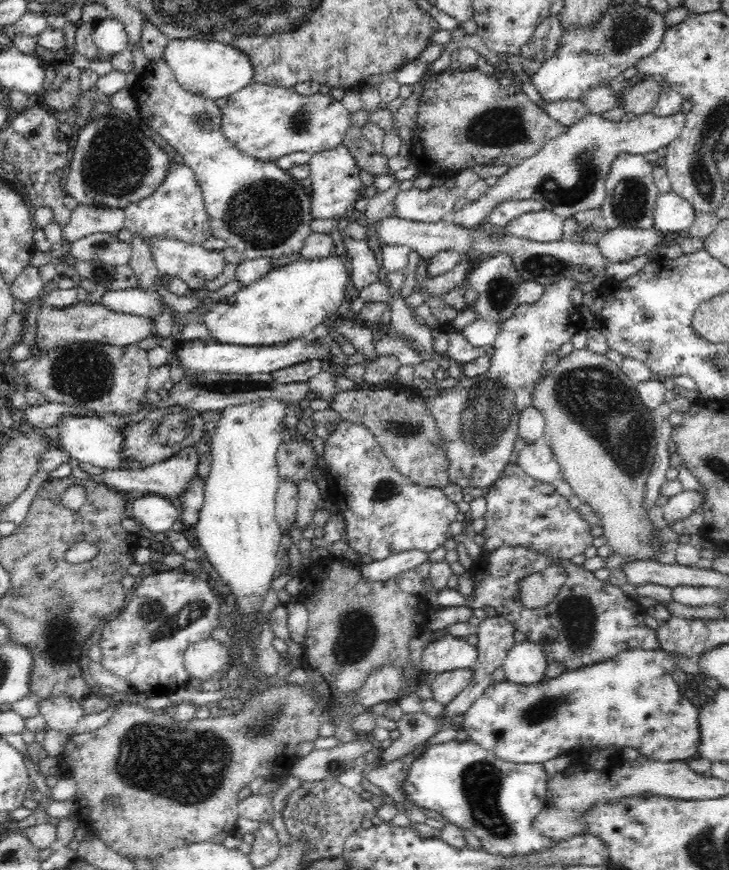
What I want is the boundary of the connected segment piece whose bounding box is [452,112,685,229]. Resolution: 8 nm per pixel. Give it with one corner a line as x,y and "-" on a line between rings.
682,112
670,117
658,117
649,113
636,117
632,121
624,119
619,122
610,122
600,114
586,114
580,122
568,127
568,132
564,132
564,135
548,142
538,154
526,158
526,161
510,168
506,175
502,176
495,186
490,186
489,190
478,200
467,202
462,210
453,211
454,223
466,229
476,229
482,226
482,222
486,222
493,210
504,201
534,199
542,202
544,208
565,219
572,217
577,212
600,208
605,199
605,180
612,168
614,158
618,158
622,154
644,156
657,152
659,148
668,147
680,136
684,125
685,116

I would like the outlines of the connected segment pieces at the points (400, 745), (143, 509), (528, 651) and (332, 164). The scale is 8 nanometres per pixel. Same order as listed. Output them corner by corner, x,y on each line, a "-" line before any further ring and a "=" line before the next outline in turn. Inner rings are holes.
425,712
402,715
397,722
397,729
400,730
400,738
384,751
377,752
376,759
367,760
367,763
364,764
364,772
402,758
405,754
412,752
416,746
426,743
439,732
436,718
430,717
=
144,494
133,500
129,506
129,515
141,528
146,528
154,533
166,532
172,528
172,524
179,520
180,507
168,498
160,495
=
530,641
517,642
508,652
499,676
519,685
533,685
546,679
547,666
541,645
=
344,145
336,146
331,150
320,151
311,156
309,163
310,181
310,214
313,220
336,219
351,214
356,200
363,196
360,172
362,169
356,165
354,157
350,155

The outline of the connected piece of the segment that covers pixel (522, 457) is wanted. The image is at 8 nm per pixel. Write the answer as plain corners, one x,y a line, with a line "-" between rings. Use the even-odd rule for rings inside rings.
542,441
525,444
518,453
516,464
530,478
554,485
559,476
559,464
552,449

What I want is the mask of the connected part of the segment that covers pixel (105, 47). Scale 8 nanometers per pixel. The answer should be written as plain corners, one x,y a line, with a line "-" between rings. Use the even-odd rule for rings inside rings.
107,18
93,26
93,42
104,54
116,54
129,45
124,23
121,19

